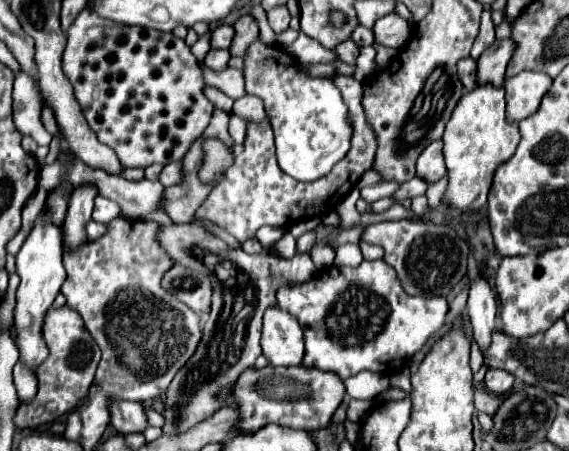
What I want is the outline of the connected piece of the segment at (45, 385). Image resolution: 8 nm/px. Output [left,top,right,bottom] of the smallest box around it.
[16,306,100,428]

